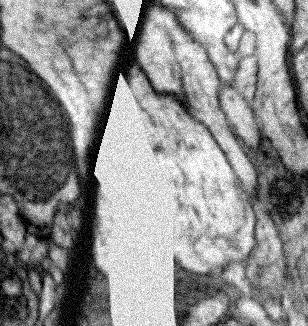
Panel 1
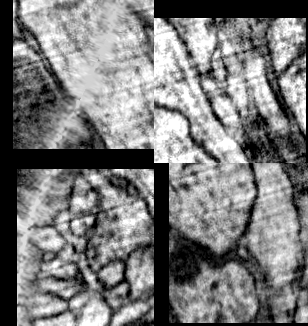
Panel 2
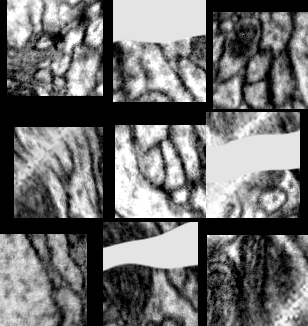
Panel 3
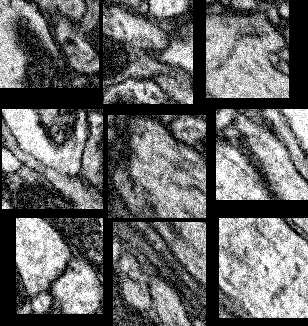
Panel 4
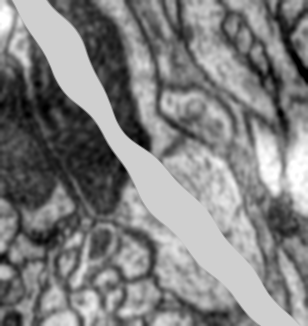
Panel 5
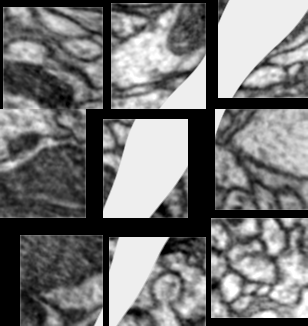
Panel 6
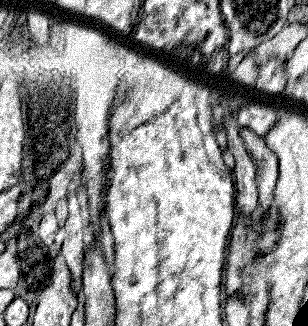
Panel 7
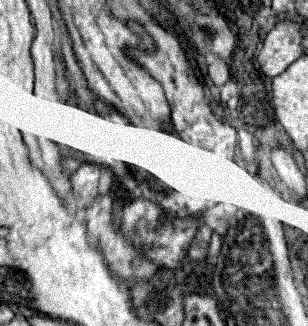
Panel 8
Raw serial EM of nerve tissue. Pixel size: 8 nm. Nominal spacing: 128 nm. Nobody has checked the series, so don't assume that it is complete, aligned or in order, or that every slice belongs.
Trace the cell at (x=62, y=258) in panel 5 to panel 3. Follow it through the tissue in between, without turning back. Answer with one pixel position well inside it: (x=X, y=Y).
(x=96, y=31)

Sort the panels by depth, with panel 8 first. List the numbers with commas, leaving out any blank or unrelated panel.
8, 4, 7, 2, 1, 5, 3, 6

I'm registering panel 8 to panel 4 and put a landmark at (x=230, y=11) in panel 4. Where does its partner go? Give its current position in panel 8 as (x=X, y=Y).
(x=19, y=296)

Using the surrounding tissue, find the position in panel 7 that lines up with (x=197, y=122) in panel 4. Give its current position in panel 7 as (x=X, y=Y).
(x=230, y=127)

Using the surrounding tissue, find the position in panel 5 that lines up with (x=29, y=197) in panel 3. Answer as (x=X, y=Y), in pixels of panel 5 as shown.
(x=122, y=103)

